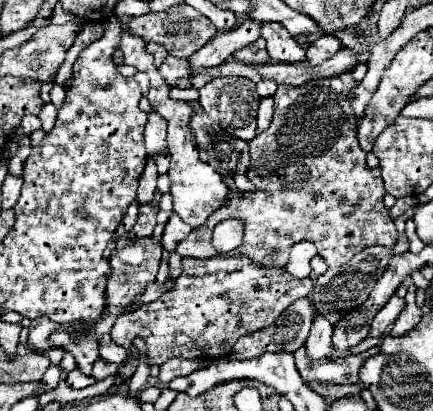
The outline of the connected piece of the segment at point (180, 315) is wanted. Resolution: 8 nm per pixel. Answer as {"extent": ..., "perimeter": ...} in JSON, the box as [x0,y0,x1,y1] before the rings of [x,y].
{"extent":[111,256,311,366],"perimeter":[[[215,256],[204,261],[183,257],[182,274],[175,286],[155,302],[121,314],[113,324],[111,338],[129,350],[133,338],[141,336],[147,344],[149,364],[157,366],[169,358],[221,358],[231,354],[239,336],[273,324],[289,304],[307,298],[311,290],[311,278],[293,278],[285,268],[255,266],[245,256]]]}

